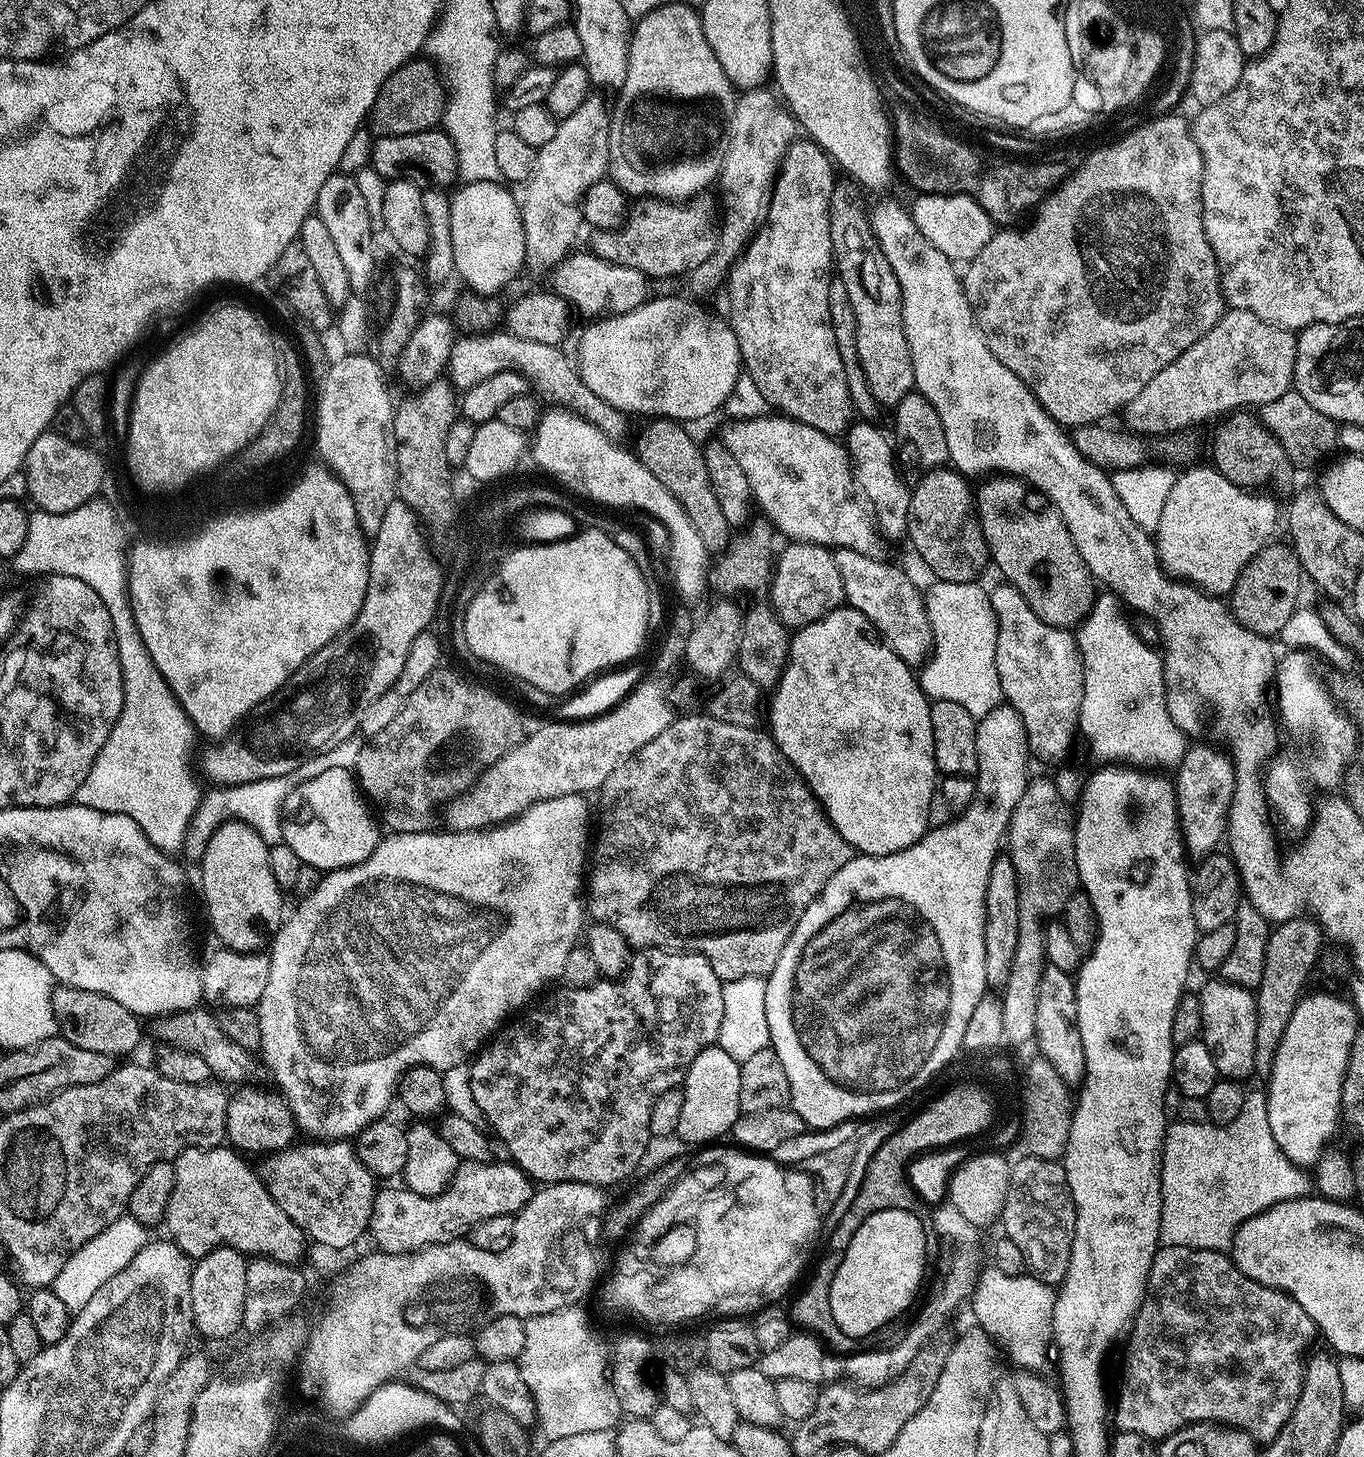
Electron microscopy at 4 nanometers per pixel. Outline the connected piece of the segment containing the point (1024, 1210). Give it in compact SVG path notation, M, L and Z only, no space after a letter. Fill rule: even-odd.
M1027 1154L1021 1156L1022 1158L1020 1161L1015 1161L1015 1163L1012 1164L1010 1186L1006 1190L1006 1202L1004 1203L1004 1209L1001 1210L998 1220L999 1223L1004 1223L1004 1228L1002 1228L1003 1235L1008 1236L1010 1242L1014 1242L1014 1246L1018 1246L1018 1250L1022 1250L1025 1269L1044 1284L1059 1286L1064 1283L1066 1270L1070 1270L1070 1254L1074 1250L1074 1226L1076 1225L1076 1207L1074 1206L1074 1198L1070 1194L1066 1170L1060 1160L1047 1160L1046 1158L1038 1158L1037 1156L1030 1156Z

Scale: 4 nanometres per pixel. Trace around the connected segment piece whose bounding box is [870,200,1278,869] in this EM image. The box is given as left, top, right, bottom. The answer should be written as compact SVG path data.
M880 200L873 206L872 214L870 210L870 221L872 233L875 234L876 240L880 244L882 254L886 254L886 262L890 262L890 270L894 270L894 278L898 278L898 286L902 294L902 322L906 330L906 342L910 346L910 358L912 359L914 378L916 379L915 391L922 393L926 398L926 402L930 402L930 406L934 406L934 410L938 410L938 418L942 418L942 430L946 430L946 450L948 451L951 467L968 478L973 478L972 476L980 478L985 474L992 473L1011 474L1023 480L1025 484L1032 485L1036 491L1043 492L1047 503L1051 507L1057 508L1062 514L1062 518L1074 538L1074 546L1078 546L1078 554L1082 554L1082 562L1086 562L1086 566L1092 571L1093 580L1099 582L1103 587L1105 584L1108 587L1105 589L1111 595L1120 597L1121 601L1131 611L1133 608L1134 611L1141 612L1144 616L1149 616L1156 623L1157 630L1164 635L1162 659L1164 661L1166 706L1170 710L1170 718L1180 727L1180 731L1185 734L1198 731L1207 722L1208 712L1216 712L1218 719L1225 720L1229 724L1232 730L1230 755L1233 764L1236 766L1236 789L1234 790L1234 798L1232 799L1230 814L1228 815L1226 842L1232 846L1230 855L1236 862L1236 869L1244 868L1244 860L1248 860L1248 820L1260 820L1260 797L1264 795L1262 791L1262 762L1267 761L1272 754L1270 752L1274 742L1274 734L1276 735L1274 712L1270 707L1270 689L1274 684L1276 665L1278 663L1278 652L1272 649L1273 641L1269 637L1254 634L1254 630L1246 630L1246 626L1242 626L1236 621L1236 615L1232 613L1231 607L1221 597L1213 596L1211 592L1205 592L1203 588L1198 588L1195 584L1190 584L1187 580L1181 580L1165 571L1160 563L1160 555L1156 553L1155 539L1130 518L1128 509L1122 504L1118 491L1112 485L1111 475L1105 469L1094 466L1089 460L1082 458L1082 454L1073 446L1069 433L1065 431L1053 416L1048 415L1044 411L1044 407L1036 401L1036 395L1022 382L1022 378L1018 378L1018 374L1014 374L1014 370L1006 370L1006 366L1002 366L1002 362L998 362L998 358L994 358L994 354L990 350L982 330L976 324L972 308L968 305L962 276L958 271L957 265L953 261L948 260L946 254L942 254L942 250L930 246L930 242L926 242L926 238L922 238L918 226L914 226L911 211L905 205L903 208L896 200Z

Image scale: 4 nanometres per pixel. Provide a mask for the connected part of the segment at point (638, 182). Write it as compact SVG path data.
M666 2L650 10L650 14L639 17L630 32L626 78L617 95L620 97L610 108L610 179L625 194L635 194L640 198L651 196L683 202L703 193L707 189L704 187L719 177L737 95L730 78L726 78L726 70L722 70L722 62L714 58L714 50L710 50L710 42L706 42L700 13L695 7L692 9L688 4Z

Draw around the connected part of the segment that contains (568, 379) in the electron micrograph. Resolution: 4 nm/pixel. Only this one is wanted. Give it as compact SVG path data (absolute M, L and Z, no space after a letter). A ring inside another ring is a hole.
M491 330L475 334L464 334L452 346L446 369L447 379L453 388L463 390L478 386L478 382L490 378L493 374L502 374L509 370L520 372L549 405L565 408L567 412L578 414L590 422L602 434L610 438L620 438L628 428L629 417L619 412L610 402L598 398L586 382L582 382L577 365L563 351L563 347L546 342L526 342L526 338L511 336L507 330ZM537 388L537 390L536 390ZM544 396L545 397L544 397Z

